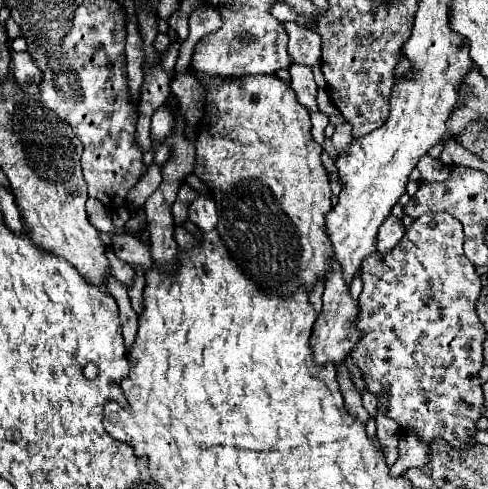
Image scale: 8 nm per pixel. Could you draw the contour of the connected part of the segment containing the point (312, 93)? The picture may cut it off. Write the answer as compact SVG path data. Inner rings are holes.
M291 65L291 87L297 93L297 99L301 105L307 107L309 113L317 113L317 85L313 79L313 69L309 65Z

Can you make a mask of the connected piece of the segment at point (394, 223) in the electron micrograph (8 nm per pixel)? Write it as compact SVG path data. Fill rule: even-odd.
M389 217L381 229L379 229L379 235L377 235L377 249L379 253L389 253L403 237L403 225L401 225L401 219L397 217Z

